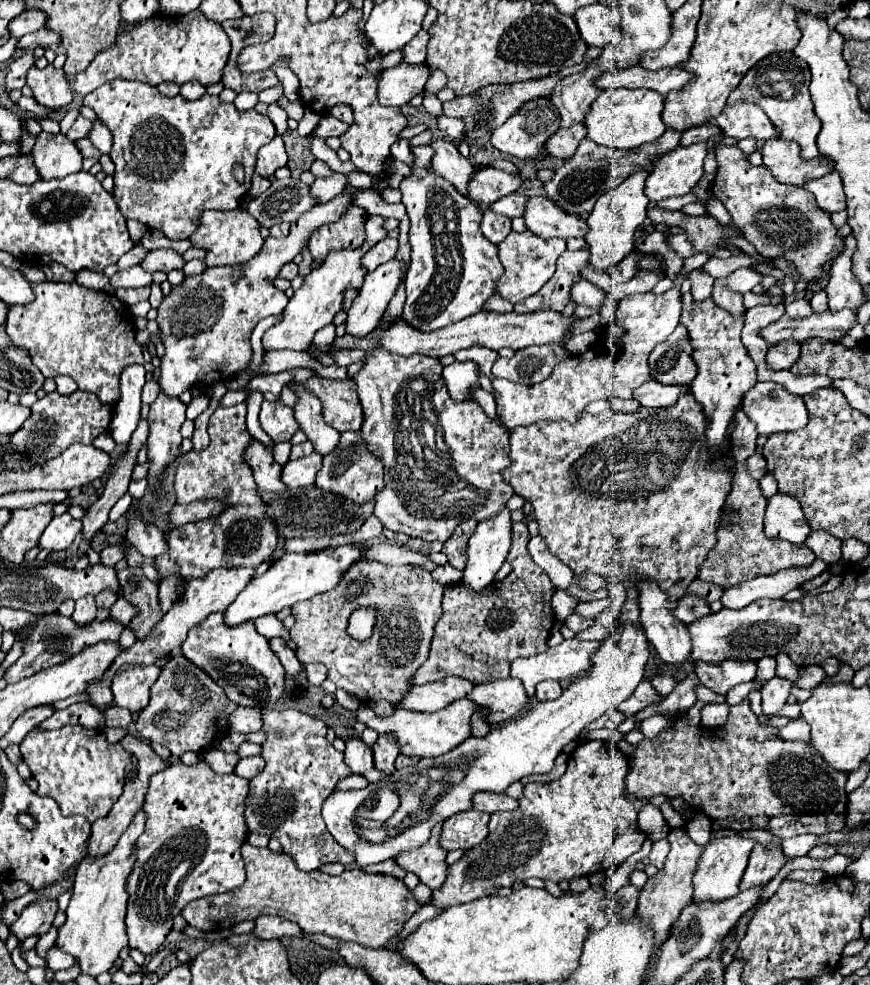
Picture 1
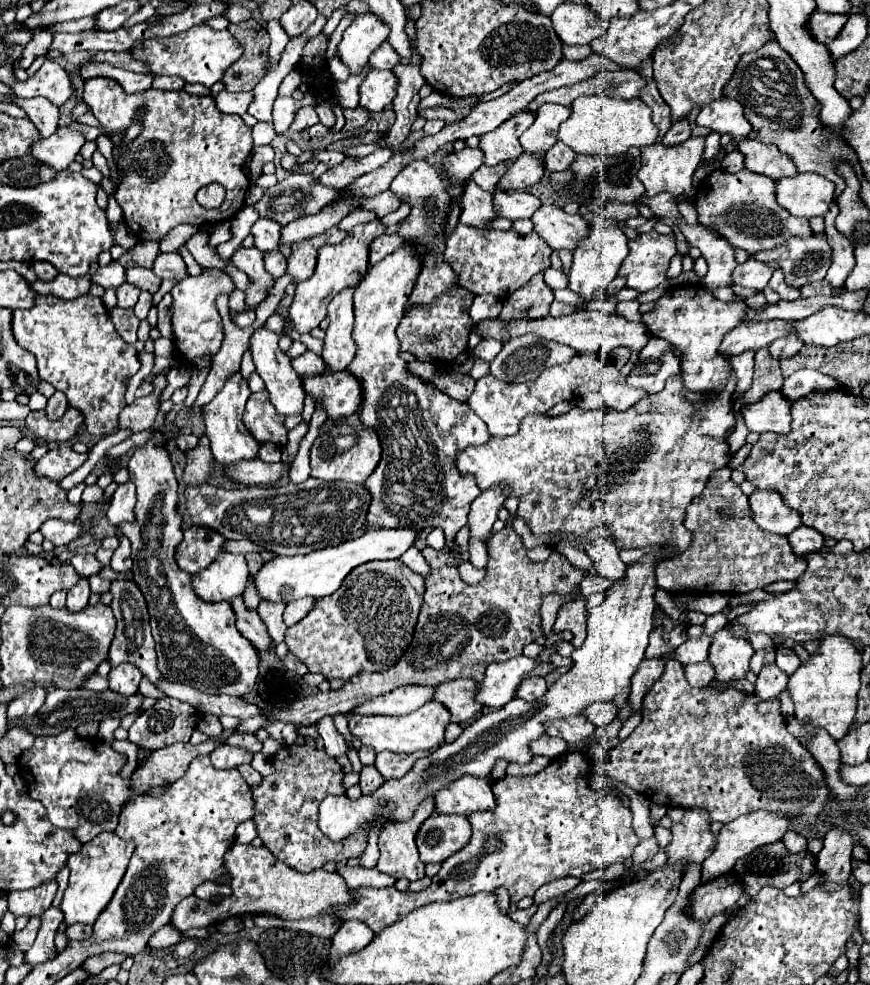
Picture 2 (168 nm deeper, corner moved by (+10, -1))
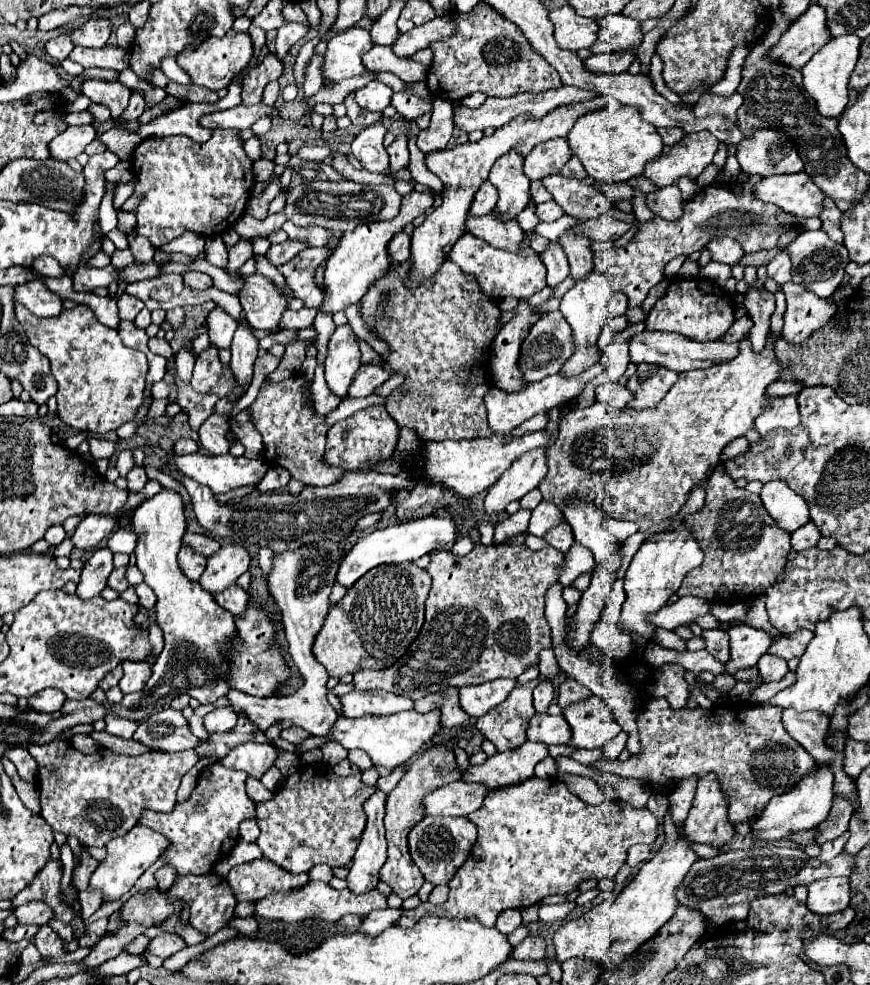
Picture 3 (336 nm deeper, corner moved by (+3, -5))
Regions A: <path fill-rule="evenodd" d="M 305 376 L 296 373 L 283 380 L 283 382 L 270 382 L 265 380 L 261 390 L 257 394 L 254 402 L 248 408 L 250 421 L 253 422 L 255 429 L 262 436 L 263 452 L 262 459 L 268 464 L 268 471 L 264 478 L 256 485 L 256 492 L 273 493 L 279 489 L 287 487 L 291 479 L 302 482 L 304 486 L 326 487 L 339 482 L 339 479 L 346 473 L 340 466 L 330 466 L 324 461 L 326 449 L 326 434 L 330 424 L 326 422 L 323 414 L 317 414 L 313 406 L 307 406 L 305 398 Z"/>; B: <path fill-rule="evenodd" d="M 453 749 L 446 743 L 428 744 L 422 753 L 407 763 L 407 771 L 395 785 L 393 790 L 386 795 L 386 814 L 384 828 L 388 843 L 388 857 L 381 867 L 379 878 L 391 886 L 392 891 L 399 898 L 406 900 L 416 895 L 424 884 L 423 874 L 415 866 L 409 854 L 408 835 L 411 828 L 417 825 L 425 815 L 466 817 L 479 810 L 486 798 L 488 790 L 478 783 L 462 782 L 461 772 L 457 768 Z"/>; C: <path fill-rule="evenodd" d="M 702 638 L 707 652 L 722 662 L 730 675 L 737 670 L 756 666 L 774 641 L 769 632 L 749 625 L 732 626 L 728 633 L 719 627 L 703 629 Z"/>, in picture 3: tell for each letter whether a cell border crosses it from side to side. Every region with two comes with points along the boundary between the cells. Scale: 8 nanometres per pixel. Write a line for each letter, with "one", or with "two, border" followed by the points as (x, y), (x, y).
A: two, border (268, 466), (276, 463), (292, 478)
B: two, border (460, 779), (444, 783), (427, 793), (421, 799), (425, 814)
C: two, border (728, 633), (729, 658), (725, 664)

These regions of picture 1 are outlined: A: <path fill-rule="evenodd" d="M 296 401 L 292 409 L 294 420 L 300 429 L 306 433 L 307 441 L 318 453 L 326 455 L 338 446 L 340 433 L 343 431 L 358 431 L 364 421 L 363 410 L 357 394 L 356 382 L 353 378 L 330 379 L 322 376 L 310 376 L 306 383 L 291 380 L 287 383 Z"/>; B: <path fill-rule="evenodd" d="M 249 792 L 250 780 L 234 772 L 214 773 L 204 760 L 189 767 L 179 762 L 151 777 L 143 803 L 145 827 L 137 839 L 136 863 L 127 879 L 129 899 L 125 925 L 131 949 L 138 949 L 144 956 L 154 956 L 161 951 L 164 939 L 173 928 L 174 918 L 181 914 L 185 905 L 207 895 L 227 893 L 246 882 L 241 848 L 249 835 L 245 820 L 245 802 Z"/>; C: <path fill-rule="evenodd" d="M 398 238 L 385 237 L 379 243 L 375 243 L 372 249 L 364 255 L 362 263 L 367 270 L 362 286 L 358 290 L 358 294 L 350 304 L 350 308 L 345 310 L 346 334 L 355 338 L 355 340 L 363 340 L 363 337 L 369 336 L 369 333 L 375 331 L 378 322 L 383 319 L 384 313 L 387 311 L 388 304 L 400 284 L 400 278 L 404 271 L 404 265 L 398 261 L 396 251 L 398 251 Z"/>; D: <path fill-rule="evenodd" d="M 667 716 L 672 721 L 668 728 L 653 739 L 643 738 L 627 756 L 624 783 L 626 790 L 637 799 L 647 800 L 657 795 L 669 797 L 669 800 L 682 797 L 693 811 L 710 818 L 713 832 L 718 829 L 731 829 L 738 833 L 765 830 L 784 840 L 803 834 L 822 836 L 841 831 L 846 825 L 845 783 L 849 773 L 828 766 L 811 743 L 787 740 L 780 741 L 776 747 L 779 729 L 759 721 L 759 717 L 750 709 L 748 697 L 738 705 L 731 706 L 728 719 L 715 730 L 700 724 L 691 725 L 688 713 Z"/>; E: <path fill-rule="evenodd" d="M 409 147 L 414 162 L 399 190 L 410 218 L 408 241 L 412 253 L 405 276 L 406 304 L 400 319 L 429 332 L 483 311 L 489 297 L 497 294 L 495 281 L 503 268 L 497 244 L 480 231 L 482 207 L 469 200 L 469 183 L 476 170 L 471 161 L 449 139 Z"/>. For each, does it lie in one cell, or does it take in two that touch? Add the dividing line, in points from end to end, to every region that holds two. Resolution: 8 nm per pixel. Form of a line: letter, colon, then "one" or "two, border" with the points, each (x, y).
A: two, border (303, 383), (321, 403), (323, 420), (340, 432)
B: one
C: two, border (394, 259), (382, 262), (367, 272)
D: one
E: two, border (431, 144), (430, 146), (434, 151), (432, 167), (468, 198)

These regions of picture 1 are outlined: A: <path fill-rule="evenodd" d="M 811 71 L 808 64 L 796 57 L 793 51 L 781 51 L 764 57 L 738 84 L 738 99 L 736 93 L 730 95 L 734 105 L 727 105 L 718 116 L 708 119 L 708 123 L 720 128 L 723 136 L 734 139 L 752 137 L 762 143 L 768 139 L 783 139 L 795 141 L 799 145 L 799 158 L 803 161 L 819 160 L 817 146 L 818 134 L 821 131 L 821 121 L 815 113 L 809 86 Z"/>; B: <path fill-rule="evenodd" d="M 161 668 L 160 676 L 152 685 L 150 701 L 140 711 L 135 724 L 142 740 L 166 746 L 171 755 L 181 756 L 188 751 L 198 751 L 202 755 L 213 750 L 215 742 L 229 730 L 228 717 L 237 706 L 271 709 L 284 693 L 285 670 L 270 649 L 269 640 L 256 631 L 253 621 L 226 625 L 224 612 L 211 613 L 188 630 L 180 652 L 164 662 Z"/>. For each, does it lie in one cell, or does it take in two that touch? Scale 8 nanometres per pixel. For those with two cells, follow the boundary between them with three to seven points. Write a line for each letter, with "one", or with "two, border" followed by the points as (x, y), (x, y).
A: two, border (736, 102), (743, 100), (755, 103), (767, 117), (779, 137)
B: two, border (179, 653), (200, 668), (236, 706)

